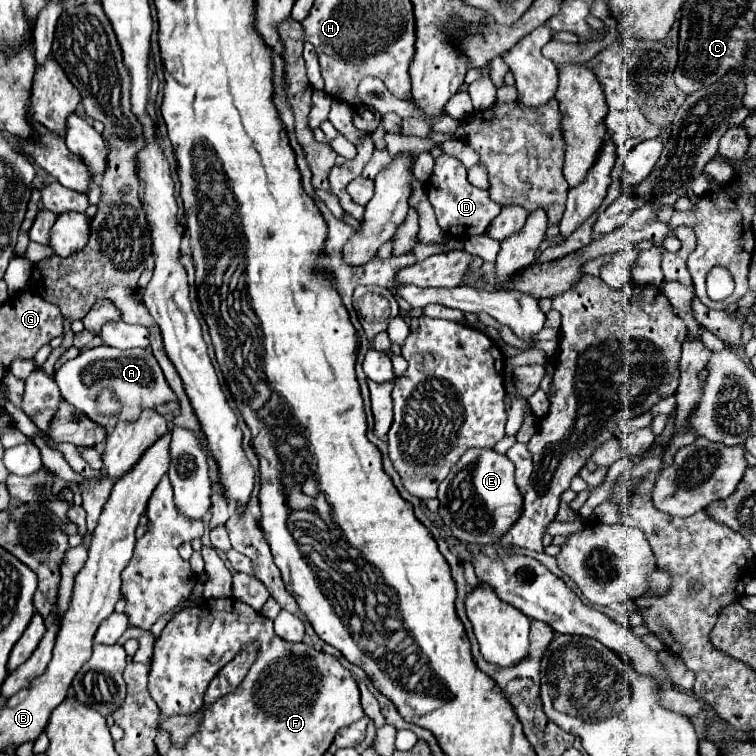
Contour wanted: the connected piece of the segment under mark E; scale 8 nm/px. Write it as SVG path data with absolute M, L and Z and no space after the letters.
M468 449L440 483L438 513L456 539L488 545L516 521L520 515L520 497L522 493L514 483L514 465L506 455L498 455L494 449Z

